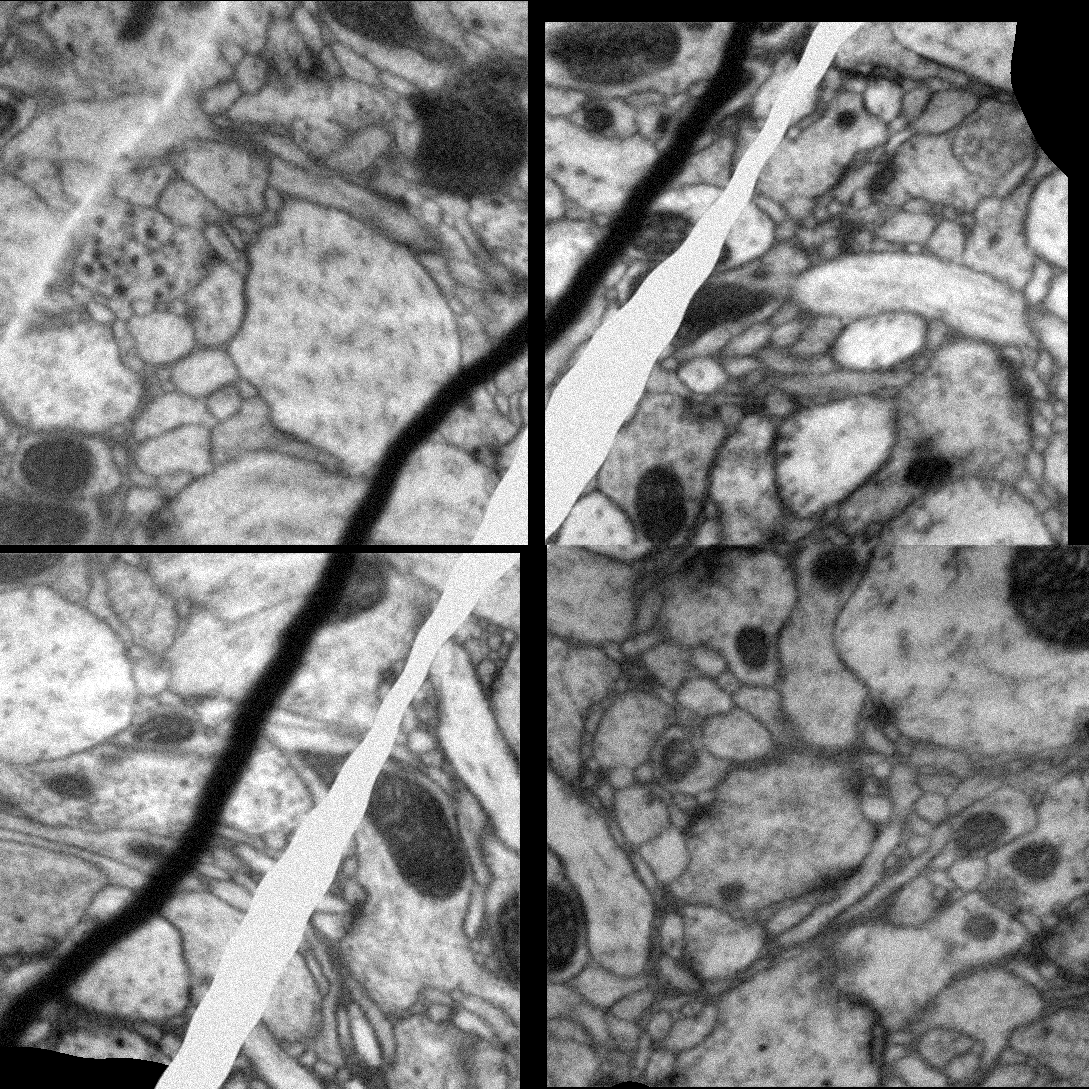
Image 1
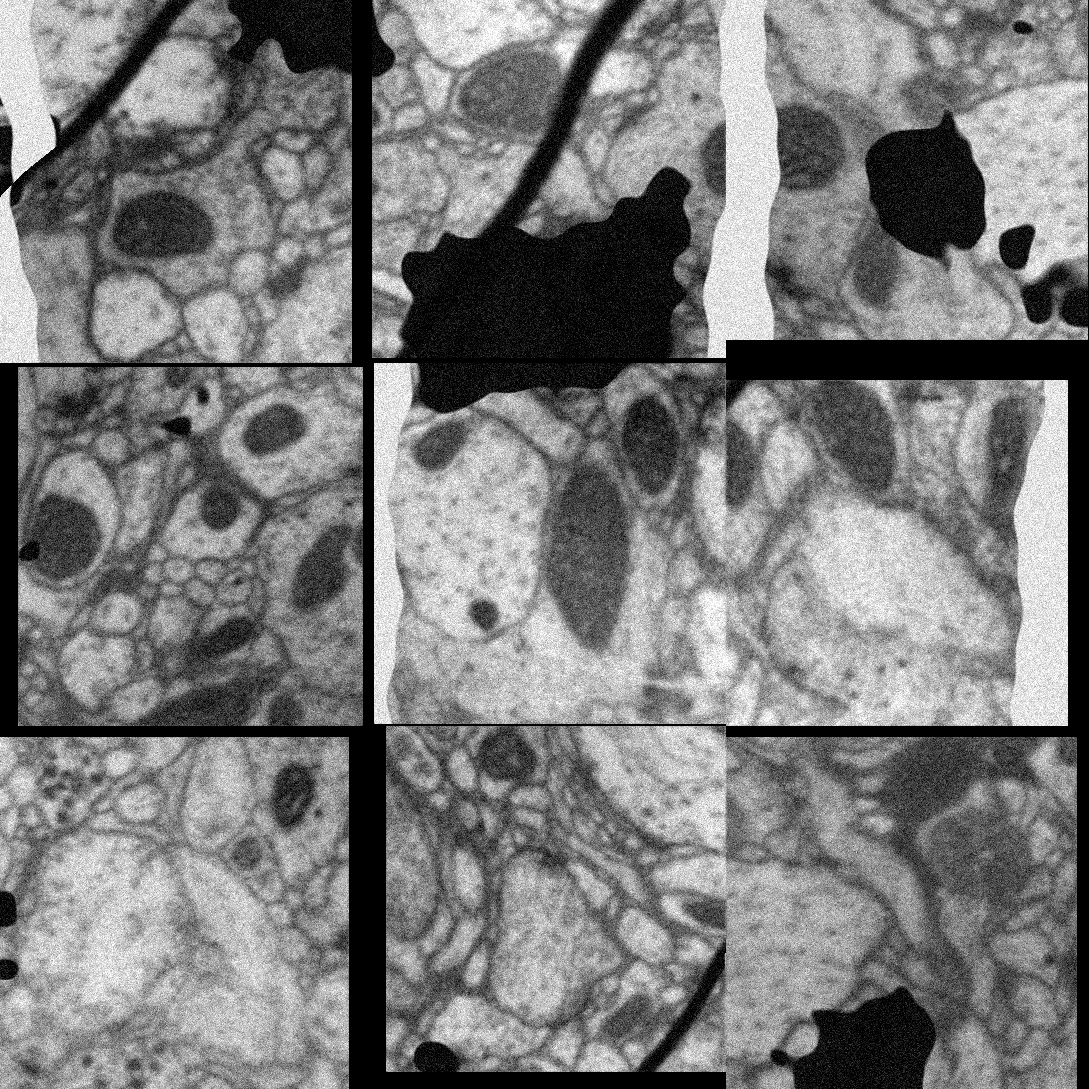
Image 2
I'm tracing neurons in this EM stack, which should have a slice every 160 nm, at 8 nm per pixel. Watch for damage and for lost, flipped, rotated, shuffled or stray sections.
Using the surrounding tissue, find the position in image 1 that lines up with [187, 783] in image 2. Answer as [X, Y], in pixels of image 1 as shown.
[84, 158]

